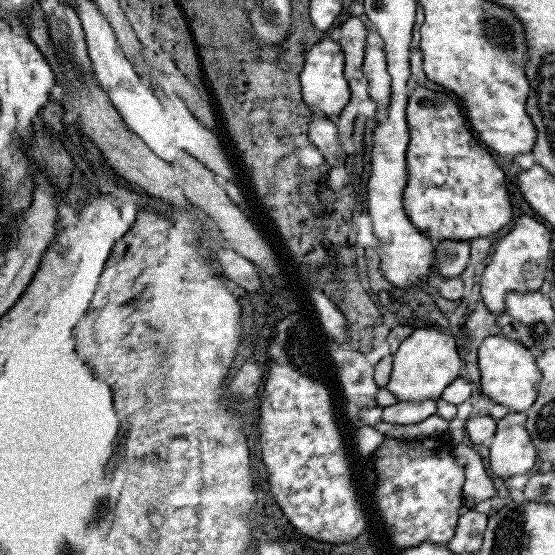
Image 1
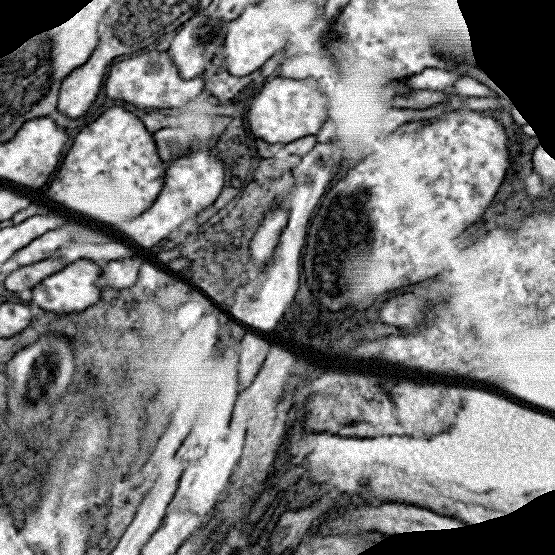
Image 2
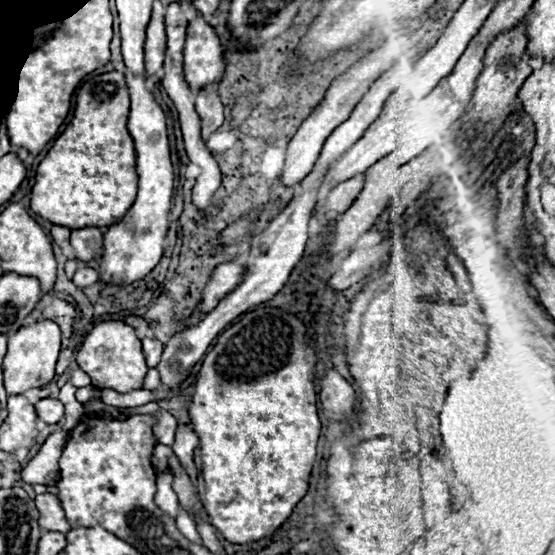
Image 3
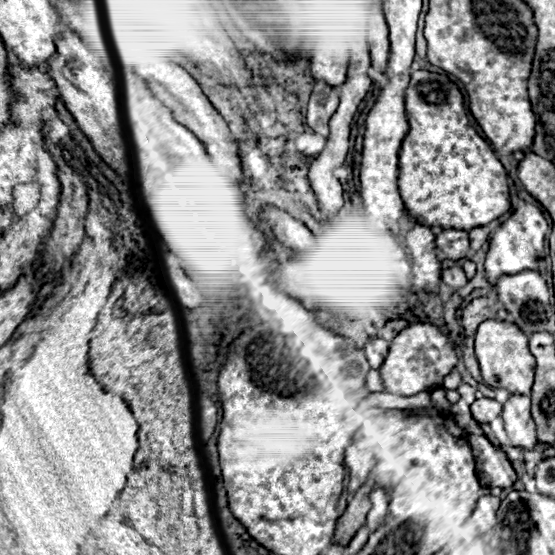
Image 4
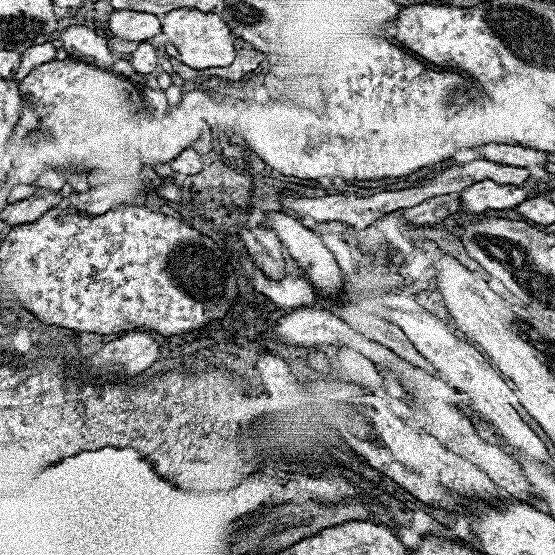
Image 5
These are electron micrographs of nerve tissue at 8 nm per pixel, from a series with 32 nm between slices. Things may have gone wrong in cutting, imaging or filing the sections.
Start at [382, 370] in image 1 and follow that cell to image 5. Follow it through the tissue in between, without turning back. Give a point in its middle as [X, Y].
[188, 162]

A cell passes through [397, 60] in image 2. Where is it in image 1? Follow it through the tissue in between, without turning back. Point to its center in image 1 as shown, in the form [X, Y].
[417, 499]

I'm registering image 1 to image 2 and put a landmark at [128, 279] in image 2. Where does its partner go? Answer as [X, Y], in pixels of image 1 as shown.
[313, 135]

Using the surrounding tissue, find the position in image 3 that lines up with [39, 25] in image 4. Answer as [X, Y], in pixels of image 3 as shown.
[539, 27]

